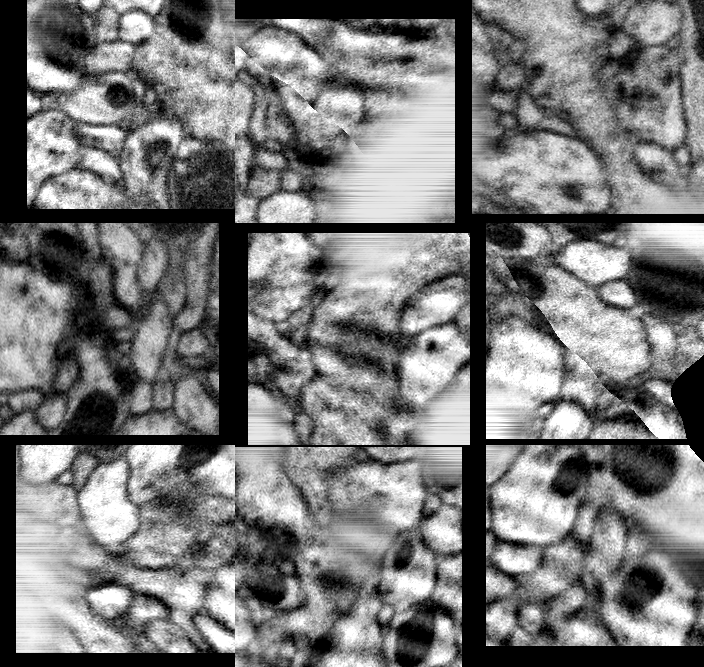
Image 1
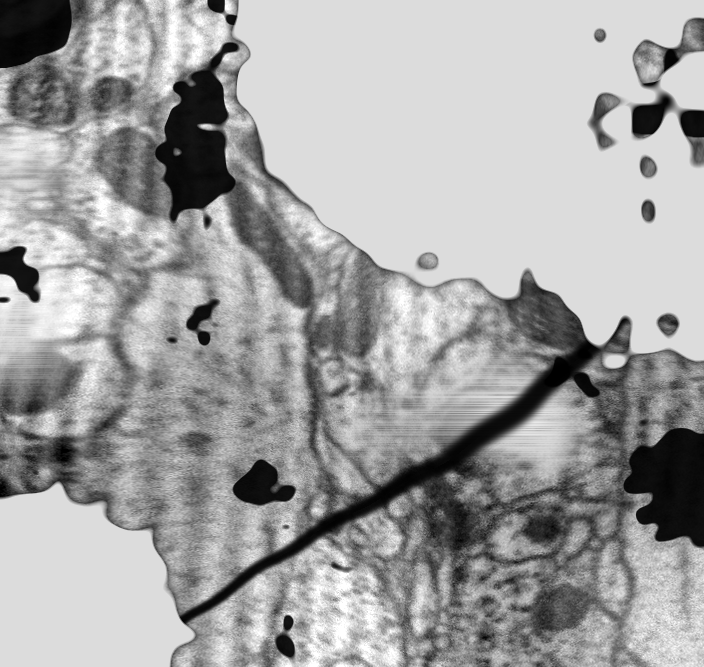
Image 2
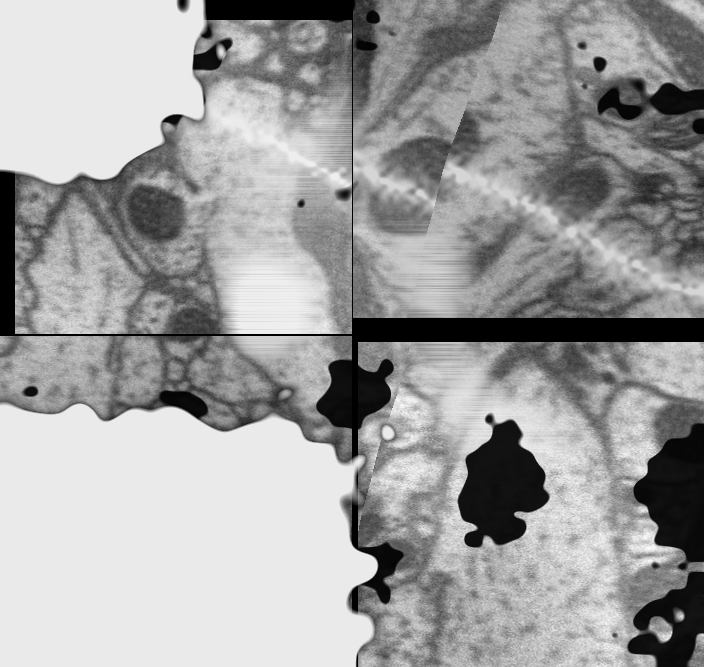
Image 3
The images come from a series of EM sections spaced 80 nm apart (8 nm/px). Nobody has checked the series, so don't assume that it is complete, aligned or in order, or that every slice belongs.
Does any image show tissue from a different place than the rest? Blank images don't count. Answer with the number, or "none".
1

